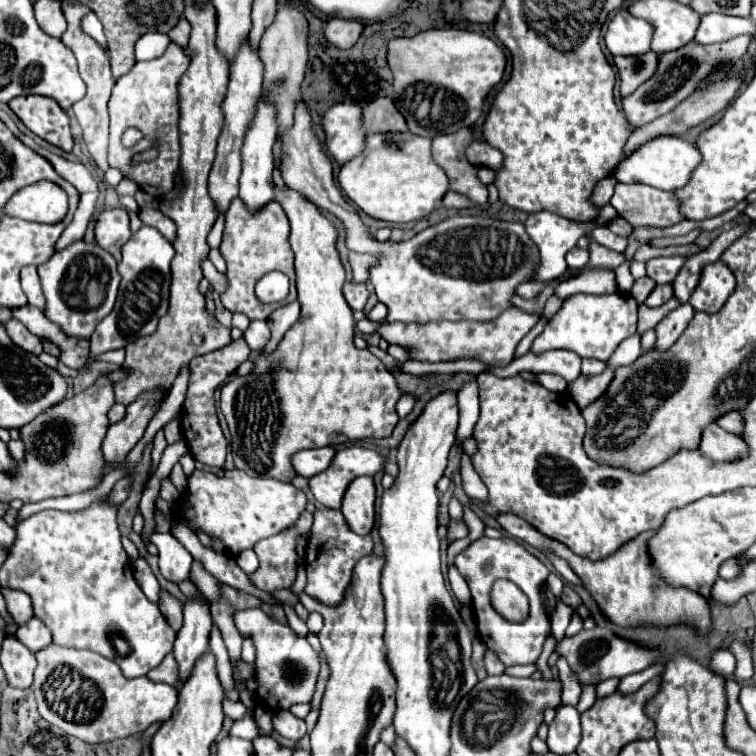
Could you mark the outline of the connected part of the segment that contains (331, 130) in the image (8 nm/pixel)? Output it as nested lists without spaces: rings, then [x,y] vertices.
[[[336,104],[330,106],[320,120],[324,130],[324,144],[328,154],[338,162],[344,164],[348,158],[360,154],[364,146],[364,130],[360,124],[360,106],[358,104]]]

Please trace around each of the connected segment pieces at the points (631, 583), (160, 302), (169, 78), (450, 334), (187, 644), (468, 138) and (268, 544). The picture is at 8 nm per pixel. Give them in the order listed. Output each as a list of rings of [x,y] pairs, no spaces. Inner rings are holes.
[[[502,514],[498,518],[498,524],[518,540],[528,542],[530,546],[538,548],[540,552],[552,552],[560,558],[564,558],[570,568],[580,576],[600,610],[618,626],[640,626],[640,624],[694,624],[700,630],[710,628],[710,610],[704,596],[696,594],[694,590],[688,590],[684,586],[670,586],[664,582],[664,578],[656,572],[658,568],[652,562],[652,554],[648,550],[648,540],[656,534],[656,530],[648,530],[638,534],[636,538],[628,540],[624,546],[620,546],[612,556],[604,560],[588,560],[582,556],[576,556],[572,550],[568,550],[564,544],[546,538],[544,534],[536,532],[528,522],[514,514]]]
[[[142,226],[122,246],[122,260],[118,262],[118,272],[122,276],[122,284],[120,284],[120,292],[116,298],[116,306],[114,306],[112,314],[108,314],[96,326],[96,332],[90,340],[90,356],[88,356],[86,364],[90,364],[92,358],[102,352],[124,348],[128,342],[134,342],[142,336],[152,334],[152,330],[156,330],[158,320],[168,312],[172,258],[174,258],[172,242],[168,242],[156,228],[150,226]]]
[[[174,42],[166,48],[166,52],[148,62],[136,62],[128,74],[116,80],[112,88],[112,98],[108,102],[110,112],[110,142],[108,142],[108,162],[114,168],[120,168],[122,174],[130,176],[142,190],[152,194],[154,198],[162,198],[174,186],[174,172],[180,166],[180,106],[178,106],[178,82],[186,74],[190,60],[182,52],[182,48]],[[128,128],[136,128],[144,134],[144,140],[136,142],[132,148],[122,144],[122,134]],[[152,138],[158,138],[158,158],[152,162],[142,162],[138,166],[130,166],[134,154],[152,148]]]
[[[512,308],[506,310],[494,322],[480,322],[480,324],[478,322],[432,322],[428,326],[392,322],[392,324],[382,324],[382,328],[378,328],[377,333],[390,344],[400,344],[410,348],[414,360],[448,362],[456,358],[478,358],[492,366],[506,366],[514,360],[514,350],[518,342],[532,330],[536,322],[538,322],[536,316],[530,316],[520,308]]]
[[[202,594],[198,598],[188,598],[182,610],[184,624],[174,642],[174,656],[180,666],[180,684],[188,678],[196,658],[208,652],[208,636],[212,628],[210,602]]]
[[[468,128],[458,130],[454,134],[442,134],[432,140],[432,158],[436,164],[446,170],[450,180],[450,190],[466,196],[478,206],[484,206],[488,200],[486,186],[476,178],[476,166],[472,166],[466,156],[464,148],[472,142],[472,134]]]
[[[304,510],[298,522],[276,536],[264,538],[254,546],[254,552],[260,560],[258,570],[250,576],[250,580],[266,592],[274,592],[280,588],[290,588],[296,580],[296,542],[298,536],[308,534],[312,528],[312,514]]]

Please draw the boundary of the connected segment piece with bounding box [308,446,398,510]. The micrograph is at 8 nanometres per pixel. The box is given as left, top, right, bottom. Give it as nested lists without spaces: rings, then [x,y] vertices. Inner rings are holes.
[[[360,446],[342,448],[336,452],[336,456],[332,458],[330,466],[324,472],[308,480],[308,486],[314,498],[322,506],[338,510],[348,484],[356,476],[362,476],[362,474],[374,476],[382,468],[390,476],[398,474],[398,466],[394,462],[388,462],[386,458],[382,458],[378,452],[370,448],[360,448]]]

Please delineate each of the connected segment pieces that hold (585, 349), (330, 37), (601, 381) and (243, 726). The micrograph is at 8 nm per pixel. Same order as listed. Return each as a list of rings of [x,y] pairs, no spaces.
[[[574,294],[564,300],[562,308],[546,324],[544,332],[534,340],[532,352],[540,354],[546,350],[572,350],[582,358],[608,360],[618,344],[636,332],[638,302],[626,294]]]
[[[330,18],[324,24],[324,36],[326,40],[336,48],[352,48],[356,40],[362,34],[362,24],[356,20],[342,20],[342,18]]]
[[[606,368],[602,374],[596,376],[580,374],[572,384],[568,384],[568,392],[578,402],[578,406],[584,408],[588,406],[588,402],[592,402],[592,398],[604,394],[604,386],[608,386],[610,378],[612,378],[612,368]]]
[[[246,716],[242,720],[236,720],[230,728],[230,736],[236,736],[236,738],[244,738],[244,740],[252,740],[258,736],[258,726],[254,722],[252,716]]]

